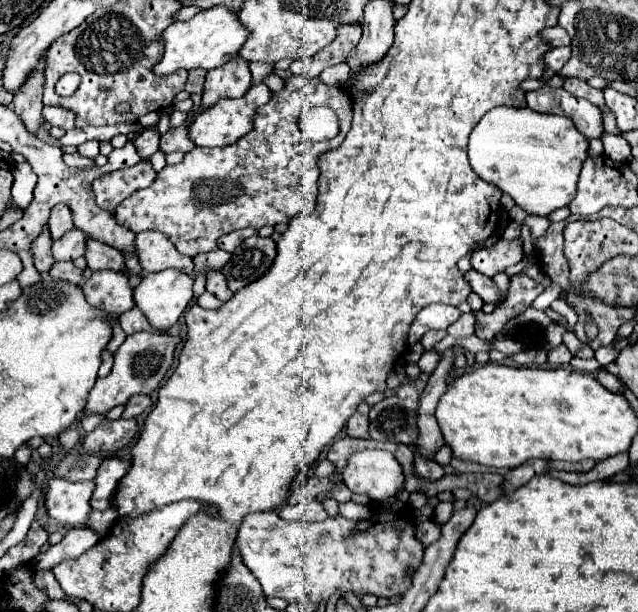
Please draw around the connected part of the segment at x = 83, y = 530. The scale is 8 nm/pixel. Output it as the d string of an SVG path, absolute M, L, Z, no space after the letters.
M87 525L83 527L71 527L61 543L53 545L47 553L39 553L33 559L35 569L53 569L57 563L75 559L81 553L89 551L99 541L99 533Z

